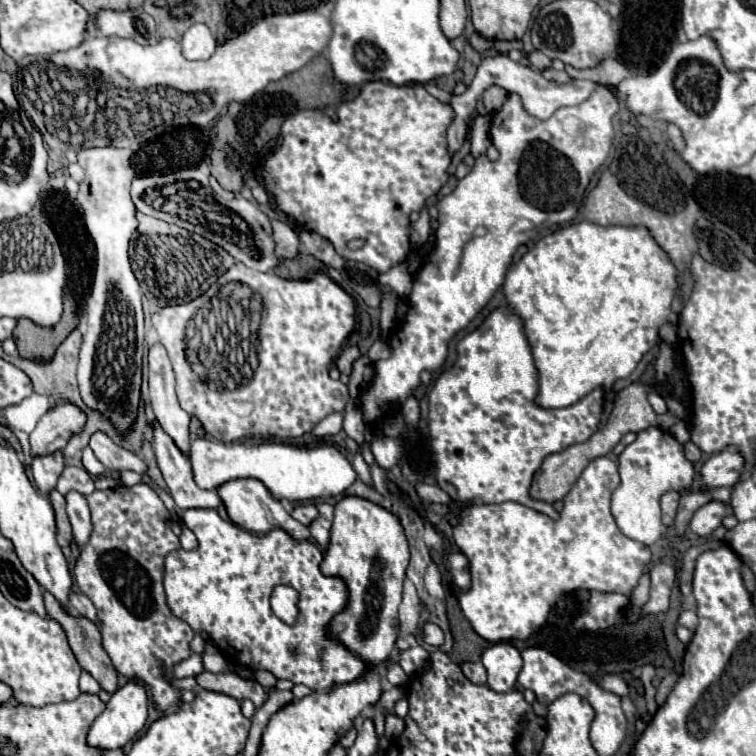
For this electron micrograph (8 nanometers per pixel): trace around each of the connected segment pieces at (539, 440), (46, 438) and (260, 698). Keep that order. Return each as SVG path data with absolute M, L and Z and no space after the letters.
M495 308L485 322L463 340L457 342L457 360L439 374L437 382L429 392L429 432L431 448L435 458L435 478L441 489L449 492L452 500L489 504L489 502L519 502L535 508L553 520L559 518L559 512L543 500L533 500L529 490L533 476L541 466L547 454L559 452L571 444L585 442L599 426L603 410L603 388L591 390L579 402L567 408L543 408L535 402L539 394L539 372L523 332L523 320L509 308Z
M63 402L55 408L51 408L39 422L37 422L37 428L29 434L31 438L31 454L37 456L37 454L51 454L55 450L61 450L65 448L65 444L75 436L75 434L81 434L83 428L85 428L85 422L87 422L87 414L73 402Z
M201 672L197 676L197 682L205 690L221 692L221 694L227 694L227 696L231 696L235 700L249 698L255 704L255 708L261 708L265 704L265 700L267 700L267 690L263 686L259 686L255 680L241 678L235 672L227 672L227 674Z

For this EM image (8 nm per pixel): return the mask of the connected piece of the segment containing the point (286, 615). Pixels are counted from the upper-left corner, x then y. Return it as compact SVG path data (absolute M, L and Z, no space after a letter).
M277 586L271 594L271 608L283 622L293 624L297 616L297 592L287 586Z

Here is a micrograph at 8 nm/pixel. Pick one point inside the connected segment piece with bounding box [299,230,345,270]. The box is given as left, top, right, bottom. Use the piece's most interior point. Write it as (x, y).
(320, 247)

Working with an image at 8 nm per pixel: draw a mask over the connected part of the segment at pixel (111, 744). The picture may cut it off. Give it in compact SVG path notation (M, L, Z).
M129 680L127 684L119 686L111 700L107 702L107 708L101 716L97 716L97 720L93 722L91 730L89 730L89 736L87 736L87 742L95 748L99 748L101 752L105 750L113 750L113 748L123 748L127 742L131 742L145 726L147 722L147 706L149 706L149 696L147 696L147 690L141 682L135 682L135 680Z

